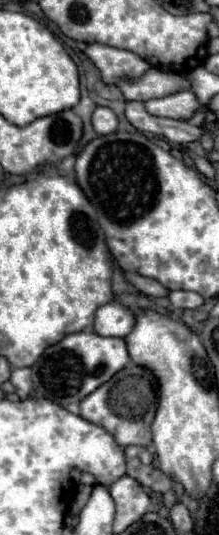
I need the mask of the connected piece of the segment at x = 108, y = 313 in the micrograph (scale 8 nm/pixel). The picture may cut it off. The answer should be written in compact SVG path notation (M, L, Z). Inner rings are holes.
M109 302L95 312L93 330L101 336L125 338L135 328L135 312L119 302Z

